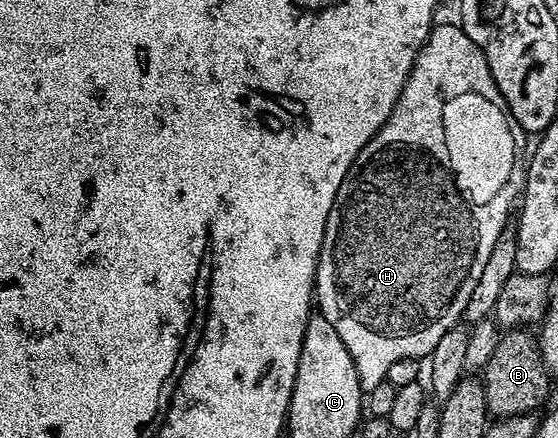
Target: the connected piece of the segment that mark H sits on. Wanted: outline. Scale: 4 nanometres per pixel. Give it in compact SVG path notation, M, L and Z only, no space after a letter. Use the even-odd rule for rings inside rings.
M439 23L434 26L430 37L427 38L423 49L419 53L419 59L415 62L414 69L411 70L409 87L404 89L399 96L399 104L391 112L391 120L379 129L375 138L367 144L366 157L358 170L359 178L355 181L355 190L351 193L351 202L347 205L347 210L343 213L343 226L339 229L339 242L335 245L335 277L344 285L344 289L339 293L339 321L337 328L347 344L347 349L351 352L351 358L355 360L355 366L359 372L359 380L364 386L384 384L388 380L387 372L393 363L406 357L416 357L420 359L430 358L433 352L443 342L444 335L451 329L460 324L459 316L466 309L469 309L469 302L472 300L475 286L481 279L481 271L489 263L489 255L495 249L495 244L504 236L503 224L507 221L507 201L499 197L503 193L503 188L507 185L507 180L511 177L511 172L515 169L515 133L513 128L513 118L507 108L506 101L503 100L503 92L497 87L497 83L491 74L491 67L487 61L475 61L467 59L463 65L463 71L453 69L449 65L449 81L447 81L447 57L479 57L483 50L473 39L464 31L462 24L459 23ZM477 79L485 79L481 83L487 83L493 87L495 93L481 93L489 89L481 89L477 85Z

